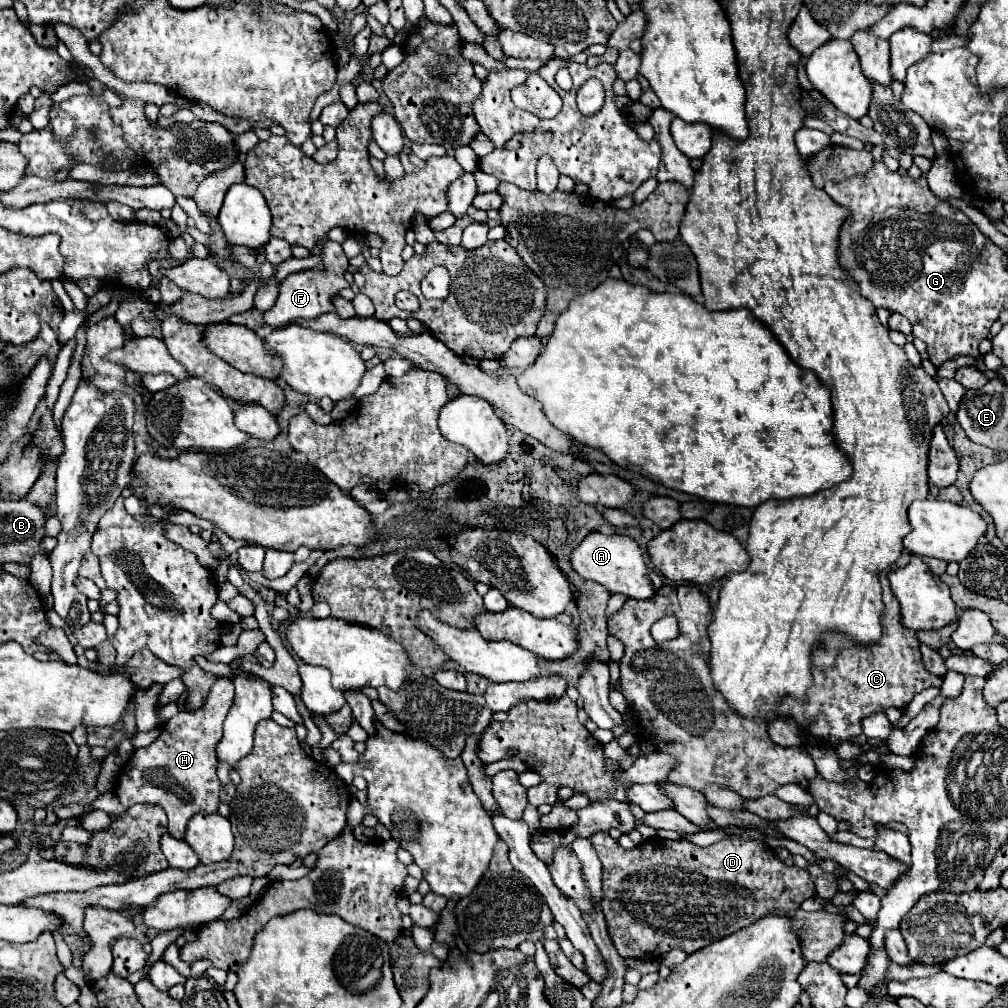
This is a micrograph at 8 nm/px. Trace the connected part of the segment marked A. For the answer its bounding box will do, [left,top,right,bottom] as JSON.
[570,531,656,599]

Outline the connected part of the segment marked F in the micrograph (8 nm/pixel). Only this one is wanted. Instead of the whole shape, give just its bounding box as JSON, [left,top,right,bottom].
[264,241,350,329]

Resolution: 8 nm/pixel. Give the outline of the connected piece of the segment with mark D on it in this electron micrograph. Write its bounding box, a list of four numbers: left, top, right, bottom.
[590,833,816,961]

